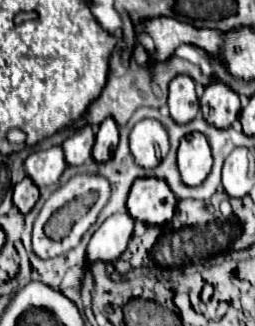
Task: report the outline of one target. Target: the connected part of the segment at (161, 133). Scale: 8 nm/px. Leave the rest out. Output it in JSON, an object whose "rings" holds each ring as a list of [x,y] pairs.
{"rings":[[[141,119],[131,129],[129,145],[137,165],[153,169],[169,151],[169,135],[167,129],[157,119]]]}

